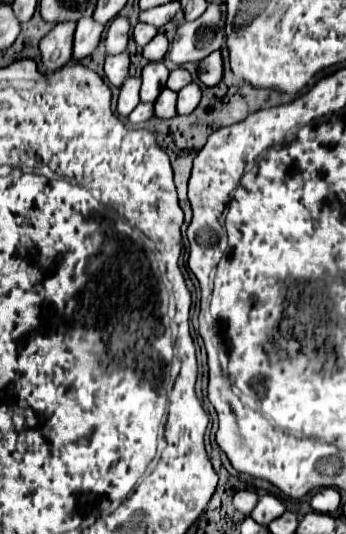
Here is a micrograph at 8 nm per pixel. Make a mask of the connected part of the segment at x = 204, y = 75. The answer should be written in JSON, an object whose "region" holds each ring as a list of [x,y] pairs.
{"region":[[[220,51],[210,53],[206,59],[202,59],[202,63],[198,63],[198,77],[206,87],[214,87],[218,85],[218,81],[222,79],[222,57]]]}

